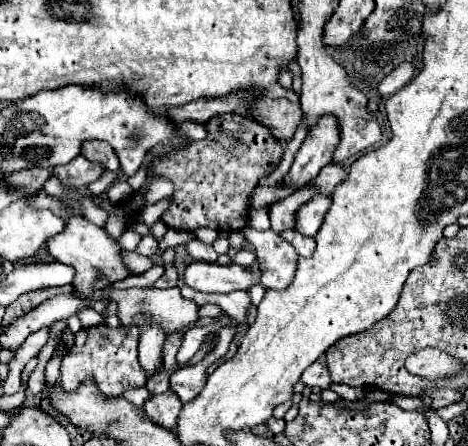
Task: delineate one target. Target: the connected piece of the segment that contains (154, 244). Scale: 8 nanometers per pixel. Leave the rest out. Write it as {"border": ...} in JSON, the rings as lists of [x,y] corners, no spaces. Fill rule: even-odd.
{"border":[[[147,235],[147,237],[141,239],[141,243],[137,245],[135,251],[137,251],[139,255],[143,255],[143,257],[153,257],[153,255],[159,253],[159,241],[157,241],[153,235]]]}

